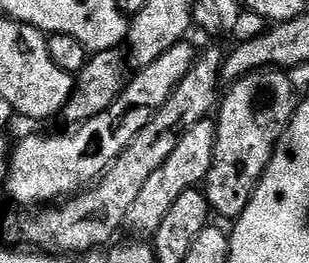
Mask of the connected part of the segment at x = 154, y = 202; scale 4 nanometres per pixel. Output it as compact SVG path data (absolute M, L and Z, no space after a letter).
M205 117L184 132L177 148L169 152L169 160L165 160L165 164L161 164L161 168L157 168L157 172L153 172L153 176L149 176L148 182L141 187L137 200L133 200L133 208L129 208L127 213L126 229L136 230L139 233L136 235L139 236L154 235L155 230L161 228L161 220L165 220L169 208L173 208L177 196L206 183L207 173L213 164L214 151L215 122L210 117Z

